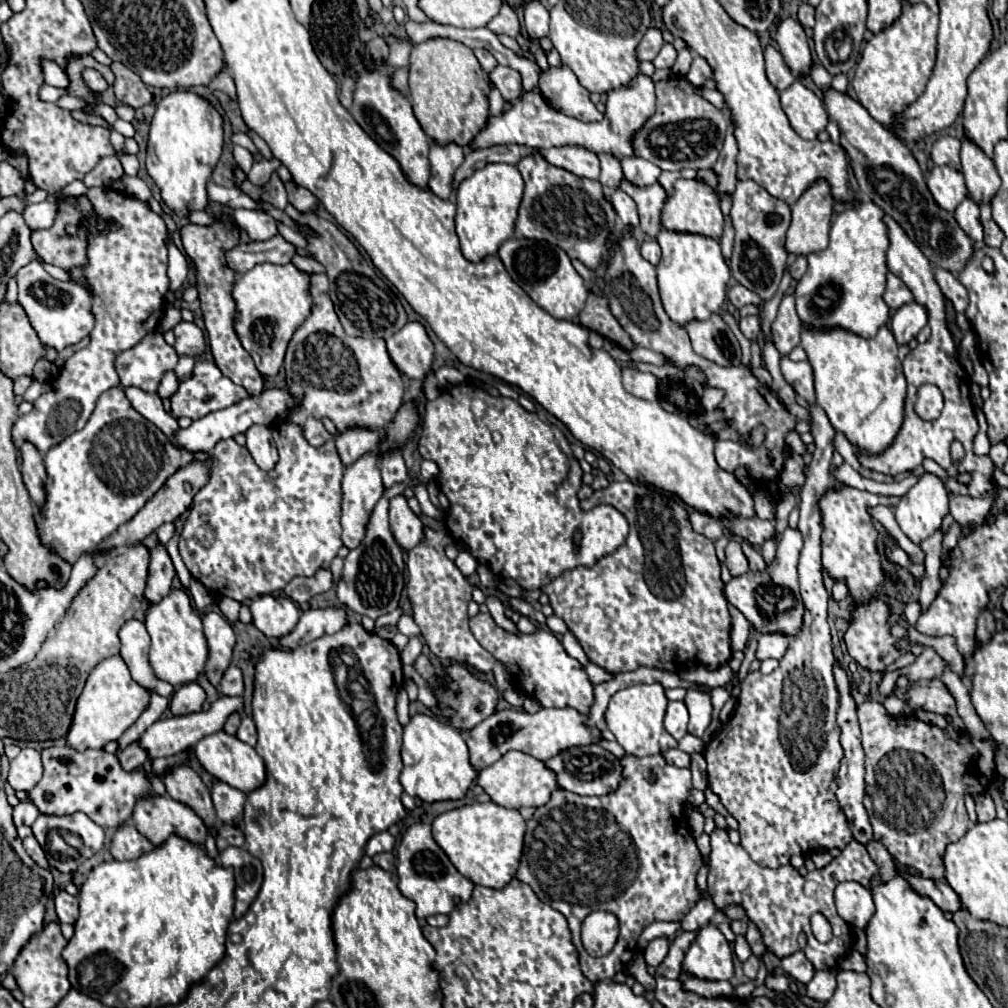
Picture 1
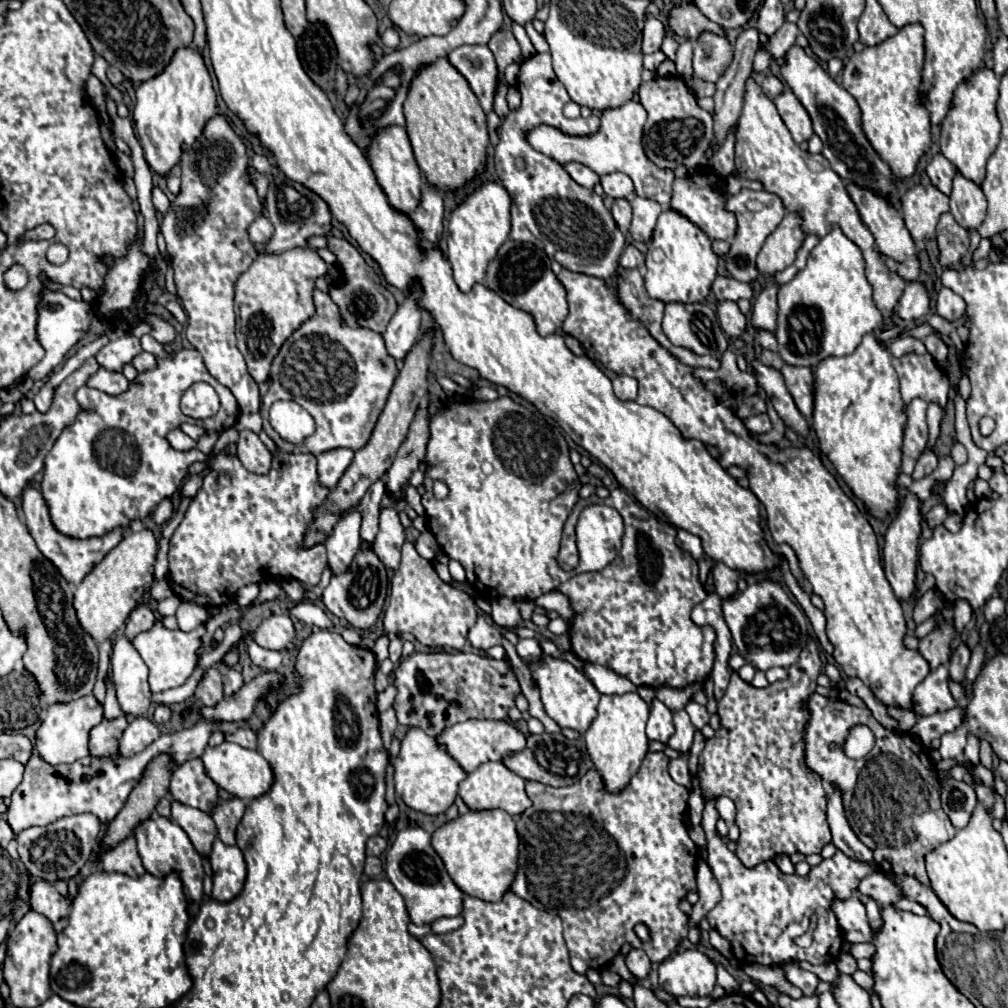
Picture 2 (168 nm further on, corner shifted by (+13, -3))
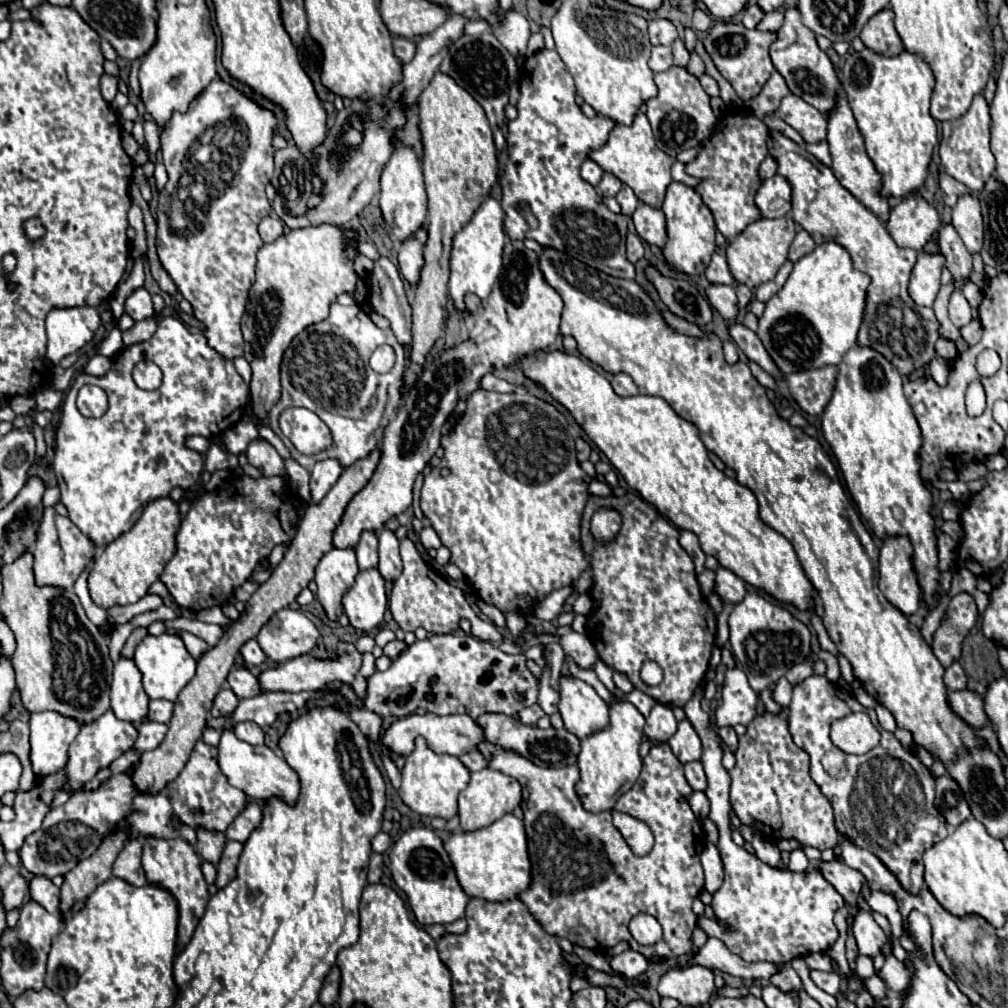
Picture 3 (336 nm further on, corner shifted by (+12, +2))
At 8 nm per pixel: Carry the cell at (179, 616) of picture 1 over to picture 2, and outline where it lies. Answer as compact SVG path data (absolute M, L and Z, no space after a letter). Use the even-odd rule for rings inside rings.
M162 618L154 620L154 626L146 632L140 632L134 638L134 646L140 652L144 664L150 668L150 690L152 692L162 692L168 688L182 686L190 674L196 668L198 660L198 648L202 646L202 634L206 630L205 625L200 625L192 632L182 632L182 630L168 630L162 622Z

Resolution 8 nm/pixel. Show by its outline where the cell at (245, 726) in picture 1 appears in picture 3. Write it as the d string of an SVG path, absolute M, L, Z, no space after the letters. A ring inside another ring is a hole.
M237 723L233 731L241 741L247 741L251 745L263 745L263 729L257 723Z

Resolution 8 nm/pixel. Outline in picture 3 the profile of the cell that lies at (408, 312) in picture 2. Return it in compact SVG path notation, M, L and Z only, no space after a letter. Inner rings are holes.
M421 227L415 233L415 237L403 241L403 245L399 247L399 269L411 285L417 285L417 281L419 281L425 241L427 241L427 227Z

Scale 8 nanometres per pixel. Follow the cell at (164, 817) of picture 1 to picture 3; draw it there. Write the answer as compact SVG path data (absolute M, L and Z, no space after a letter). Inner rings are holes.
M147 837L147 841L143 843L143 869L145 869L145 877L149 883L157 883L157 887L165 887L165 891L169 891L177 901L177 907L179 907L177 951L181 951L189 943L209 901L207 883L201 873L201 861L195 849L183 839L163 841L155 837Z

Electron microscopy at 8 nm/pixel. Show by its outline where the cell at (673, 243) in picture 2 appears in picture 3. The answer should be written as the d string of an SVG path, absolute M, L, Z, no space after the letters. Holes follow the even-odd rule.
M673 181L665 193L663 213L667 217L667 237L669 237L663 249L665 259L671 265L675 265L675 269L681 273L703 275L711 261L711 255L715 253L715 233L717 233L709 207L705 207L705 203L701 201L701 197L693 187Z

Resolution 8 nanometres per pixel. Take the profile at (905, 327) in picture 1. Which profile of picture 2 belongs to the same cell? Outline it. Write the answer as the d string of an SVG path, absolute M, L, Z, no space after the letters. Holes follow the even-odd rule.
M920 280L906 284L904 294L896 304L896 316L904 322L916 322L930 312L930 298Z

